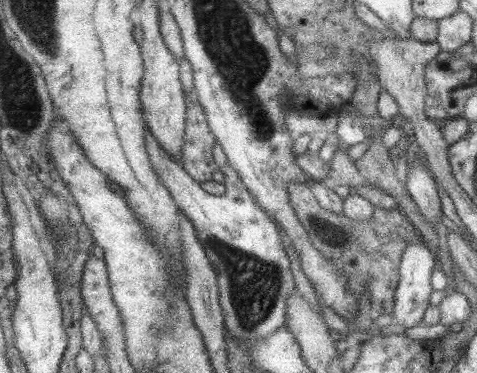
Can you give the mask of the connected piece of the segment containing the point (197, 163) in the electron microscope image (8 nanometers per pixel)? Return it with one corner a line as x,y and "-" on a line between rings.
195,91
189,95
188,105
190,106
188,112
188,144
185,145
182,165
198,181
213,180
215,172
220,170
219,164
215,160
215,146
217,146
217,141
219,141
218,136
210,125
205,105
200,101

